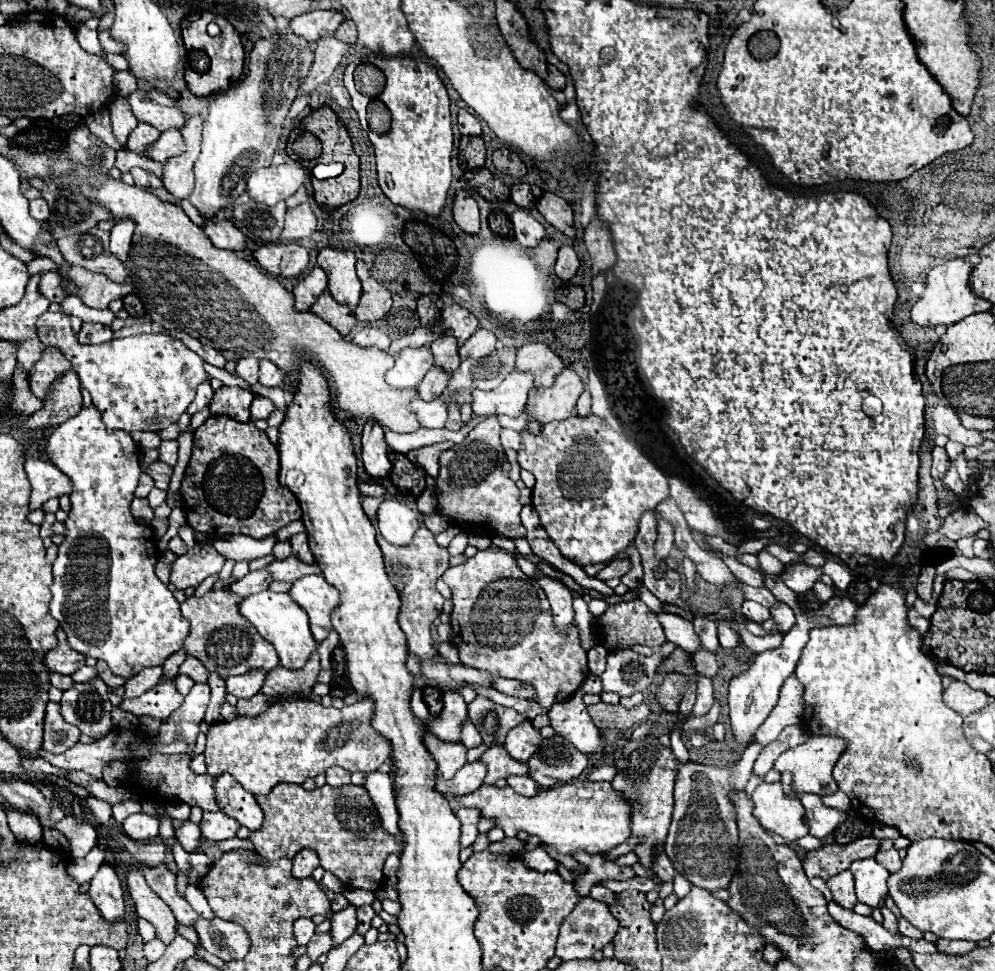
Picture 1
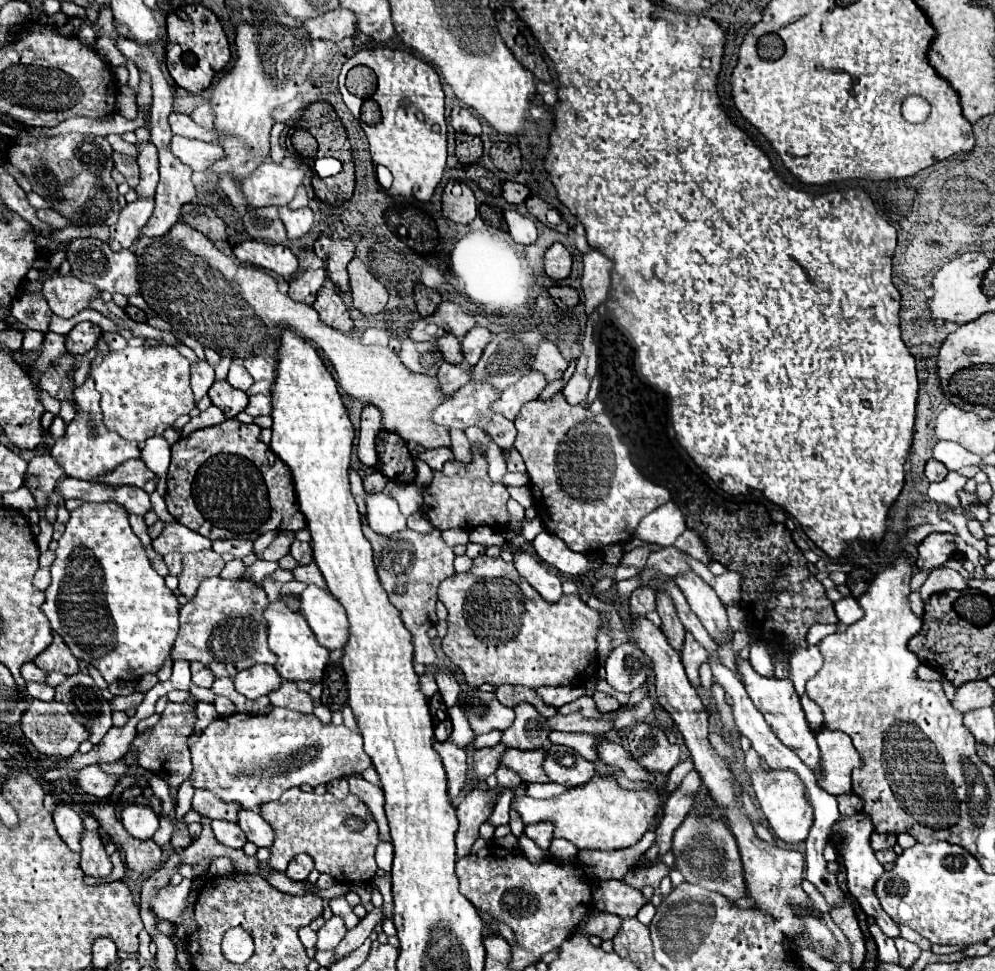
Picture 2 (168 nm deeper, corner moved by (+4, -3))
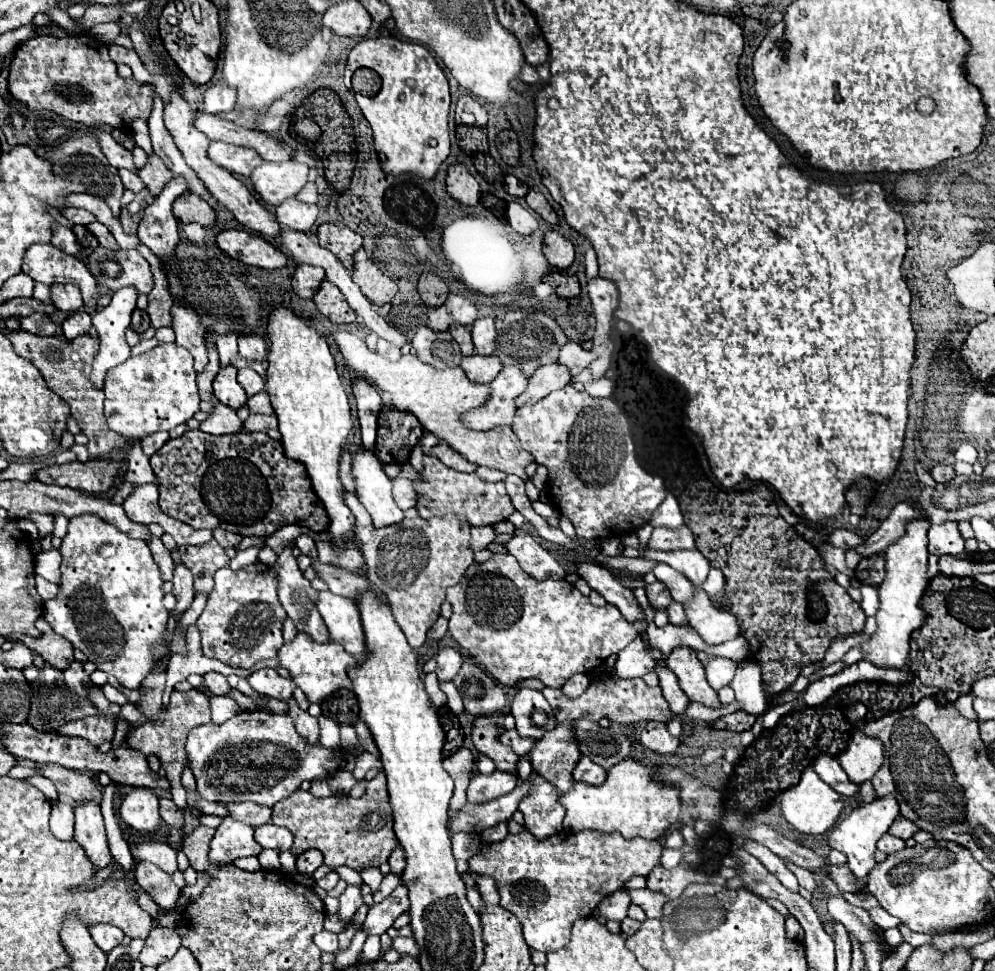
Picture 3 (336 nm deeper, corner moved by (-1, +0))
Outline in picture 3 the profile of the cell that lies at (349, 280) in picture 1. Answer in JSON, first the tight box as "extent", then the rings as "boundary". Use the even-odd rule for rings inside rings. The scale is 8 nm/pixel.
{"extent":[316,223,362,269],"boundary":[[[322,223],[316,235],[318,235],[320,247],[326,247],[328,251],[332,251],[344,267],[352,269],[352,255],[362,247],[362,237],[356,231],[352,231],[350,227]]]}

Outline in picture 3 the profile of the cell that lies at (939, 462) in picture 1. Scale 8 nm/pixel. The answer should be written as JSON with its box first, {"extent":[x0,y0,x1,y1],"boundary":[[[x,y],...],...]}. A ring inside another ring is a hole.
{"extent":[930,465,956,483],"boundary":[[[936,465],[936,467],[930,471],[930,475],[934,477],[936,483],[946,483],[946,481],[954,479],[956,473],[954,473],[954,469],[948,467],[948,465]]]}

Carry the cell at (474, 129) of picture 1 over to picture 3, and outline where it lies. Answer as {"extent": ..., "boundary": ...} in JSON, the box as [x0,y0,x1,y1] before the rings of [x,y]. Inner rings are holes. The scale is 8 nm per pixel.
{"extent":[456,95,488,127],"boundary":[[[460,95],[456,103],[456,123],[484,127],[486,121],[488,121],[486,107],[478,99],[474,99],[472,95]]]}

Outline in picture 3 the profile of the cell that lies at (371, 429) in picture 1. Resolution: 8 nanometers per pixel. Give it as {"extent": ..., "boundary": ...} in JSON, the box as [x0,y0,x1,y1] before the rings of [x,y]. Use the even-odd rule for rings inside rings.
{"extent":[352,379,382,449],"boundary":[[[354,379],[352,393],[356,397],[356,409],[358,409],[360,429],[362,429],[362,445],[364,449],[372,449],[376,441],[378,413],[382,409],[382,399],[366,379]]]}

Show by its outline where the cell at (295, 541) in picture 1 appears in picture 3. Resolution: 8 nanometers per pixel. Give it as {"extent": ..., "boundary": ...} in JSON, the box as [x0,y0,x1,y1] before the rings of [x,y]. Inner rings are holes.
{"extent":[296,535,316,559],"boundary":[[[298,535],[296,537],[296,547],[308,555],[310,559],[316,559],[316,545],[314,545],[314,539],[310,535]]]}

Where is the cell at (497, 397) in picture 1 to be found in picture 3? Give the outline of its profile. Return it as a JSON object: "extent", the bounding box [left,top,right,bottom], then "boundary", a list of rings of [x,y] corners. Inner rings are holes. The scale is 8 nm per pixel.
{"extent":[516,363,572,407],"boundary":[[[560,363],[544,365],[544,367],[540,367],[540,369],[530,377],[528,391],[522,393],[522,395],[516,399],[516,405],[518,405],[518,407],[522,407],[522,405],[534,405],[534,403],[538,403],[540,399],[544,399],[548,393],[566,387],[570,381],[572,381],[572,375],[570,375],[568,367],[564,367],[564,365],[560,365]]]}

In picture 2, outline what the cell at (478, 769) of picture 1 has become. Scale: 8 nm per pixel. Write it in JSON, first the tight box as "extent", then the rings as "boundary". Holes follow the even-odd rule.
{"extent":[473,744,507,782],"boundary":[[[497,744],[495,748],[483,748],[475,752],[475,762],[473,762],[473,774],[479,782],[483,782],[487,776],[491,776],[497,770],[499,756],[507,750],[507,746]]]}

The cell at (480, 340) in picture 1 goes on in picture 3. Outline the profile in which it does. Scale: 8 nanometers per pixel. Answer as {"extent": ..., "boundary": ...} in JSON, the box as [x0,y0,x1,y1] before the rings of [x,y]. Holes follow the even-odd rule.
{"extent":[470,317,496,355],"boundary":[[[480,317],[470,327],[472,339],[476,345],[476,353],[480,355],[492,355],[494,353],[494,341],[496,341],[496,327],[492,317]]]}

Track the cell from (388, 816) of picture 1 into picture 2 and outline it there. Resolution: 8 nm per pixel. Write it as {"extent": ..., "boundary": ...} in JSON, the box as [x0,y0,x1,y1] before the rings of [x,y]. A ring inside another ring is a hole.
{"extent":[375,840,393,874],"boundary":[[[379,840],[375,860],[377,860],[379,868],[389,874],[391,872],[391,862],[393,862],[393,844],[387,842],[387,840]]]}

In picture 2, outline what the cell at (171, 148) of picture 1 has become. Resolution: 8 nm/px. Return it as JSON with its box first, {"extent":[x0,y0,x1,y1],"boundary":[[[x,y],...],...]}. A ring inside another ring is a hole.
{"extent":[169,136,223,170],"boundary":[[[173,136],[169,150],[173,150],[173,154],[193,170],[207,170],[215,160],[223,156],[221,146],[193,140],[193,138],[183,138],[183,136]]]}

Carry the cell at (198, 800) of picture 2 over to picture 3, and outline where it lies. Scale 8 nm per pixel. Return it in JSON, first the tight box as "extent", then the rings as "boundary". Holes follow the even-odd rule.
{"extent":[226,803,272,827],"boundary":[[[226,803],[226,807],[230,809],[230,817],[254,827],[270,823],[272,817],[272,809],[258,803]]]}

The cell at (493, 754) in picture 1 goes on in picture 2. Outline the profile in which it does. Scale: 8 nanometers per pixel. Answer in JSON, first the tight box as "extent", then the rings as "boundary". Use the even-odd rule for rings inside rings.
{"extent":[499,748,549,784],"boundary":[[[509,748],[503,754],[503,762],[499,762],[499,766],[507,766],[511,770],[515,770],[523,782],[531,784],[531,782],[549,782],[549,778],[545,776],[541,762],[545,758],[545,750],[531,750],[531,752],[523,752],[523,750],[515,750]]]}

